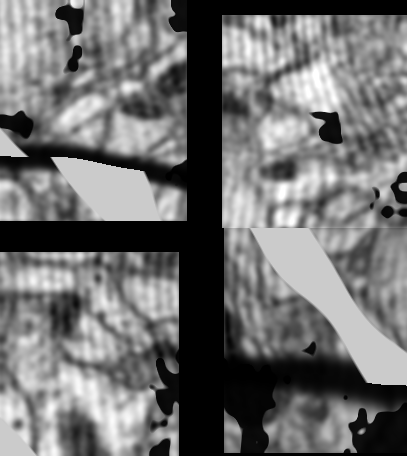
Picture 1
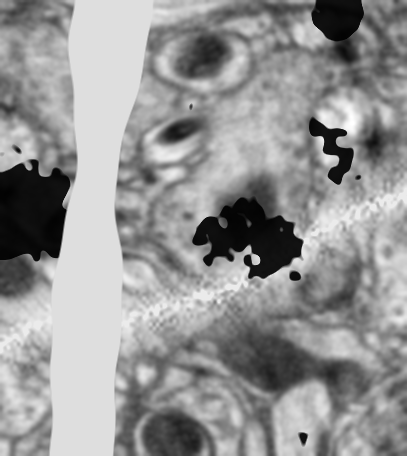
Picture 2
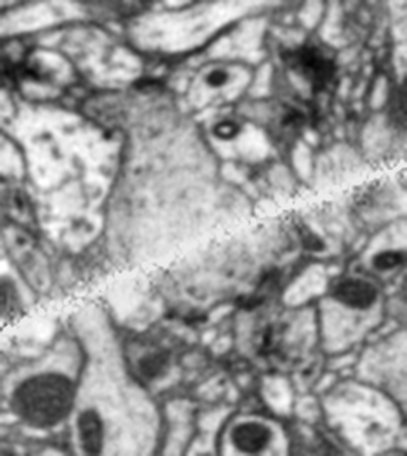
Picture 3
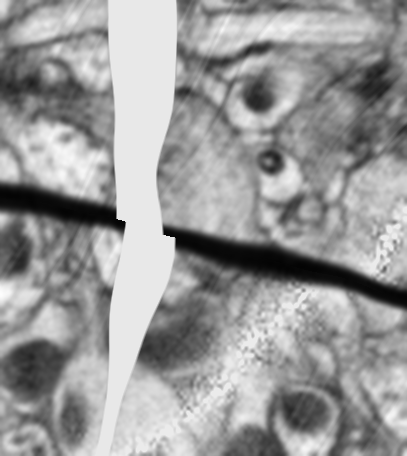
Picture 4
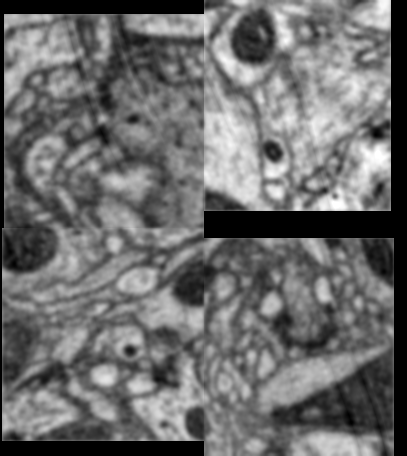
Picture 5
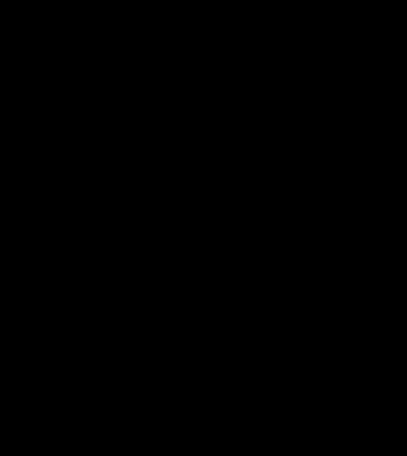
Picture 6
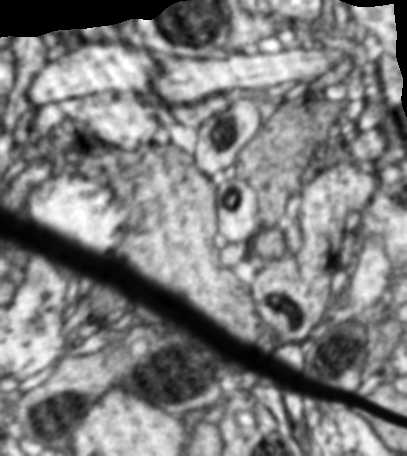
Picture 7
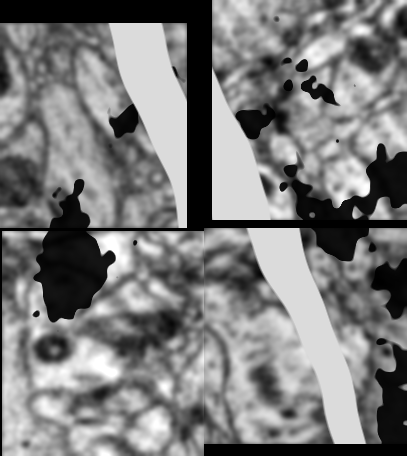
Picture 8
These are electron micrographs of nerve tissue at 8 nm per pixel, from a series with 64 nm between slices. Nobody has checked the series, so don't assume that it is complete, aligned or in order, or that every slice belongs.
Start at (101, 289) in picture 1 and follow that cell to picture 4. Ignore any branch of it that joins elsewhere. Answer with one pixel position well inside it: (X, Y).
(95, 63)

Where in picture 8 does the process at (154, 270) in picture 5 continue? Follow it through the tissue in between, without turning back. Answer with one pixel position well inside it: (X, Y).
(330, 44)

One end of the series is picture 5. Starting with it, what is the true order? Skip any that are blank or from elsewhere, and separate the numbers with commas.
5, 2, 7, 4, 3, 8, 1

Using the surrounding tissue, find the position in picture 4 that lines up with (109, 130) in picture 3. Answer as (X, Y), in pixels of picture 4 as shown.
(101, 139)

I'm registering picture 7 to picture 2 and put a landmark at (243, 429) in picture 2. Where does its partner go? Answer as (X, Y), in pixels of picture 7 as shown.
(219, 443)

